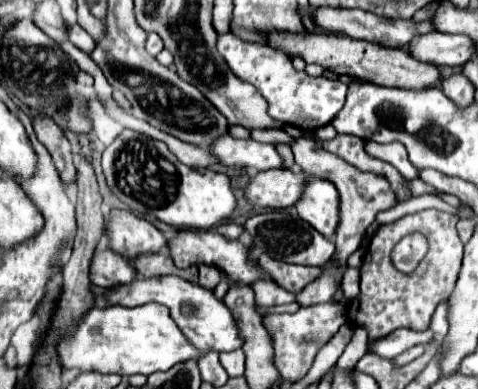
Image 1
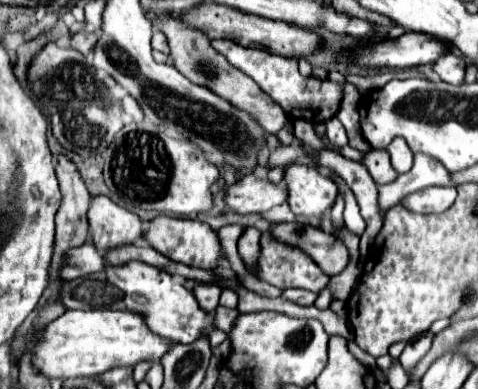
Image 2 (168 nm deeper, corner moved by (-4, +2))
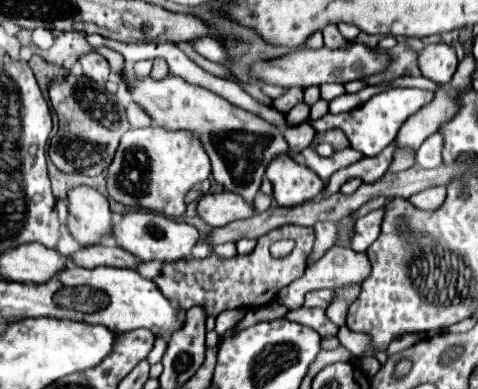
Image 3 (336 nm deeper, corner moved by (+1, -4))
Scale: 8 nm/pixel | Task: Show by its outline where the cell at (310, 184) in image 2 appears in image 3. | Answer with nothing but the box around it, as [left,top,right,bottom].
[265,156,325,206]

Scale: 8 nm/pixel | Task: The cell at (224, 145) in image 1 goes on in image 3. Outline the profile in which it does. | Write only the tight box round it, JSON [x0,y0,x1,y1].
[287,102,309,124]

